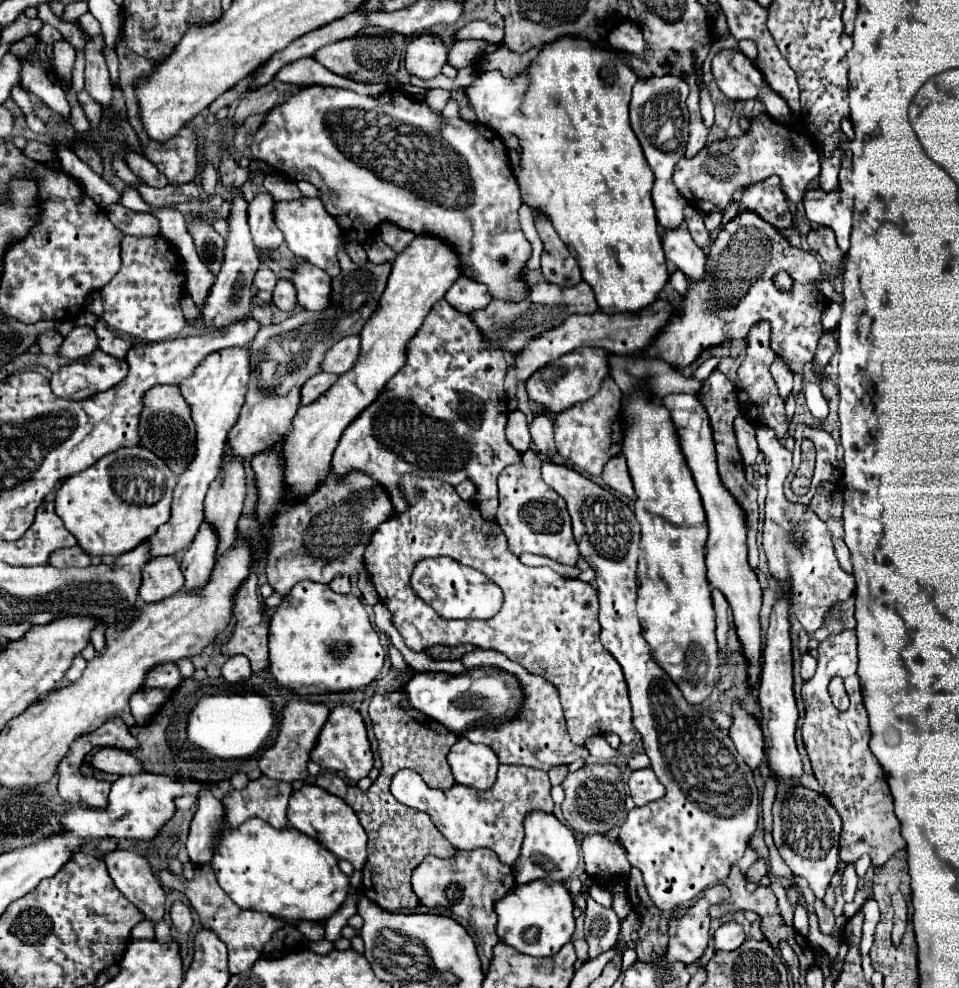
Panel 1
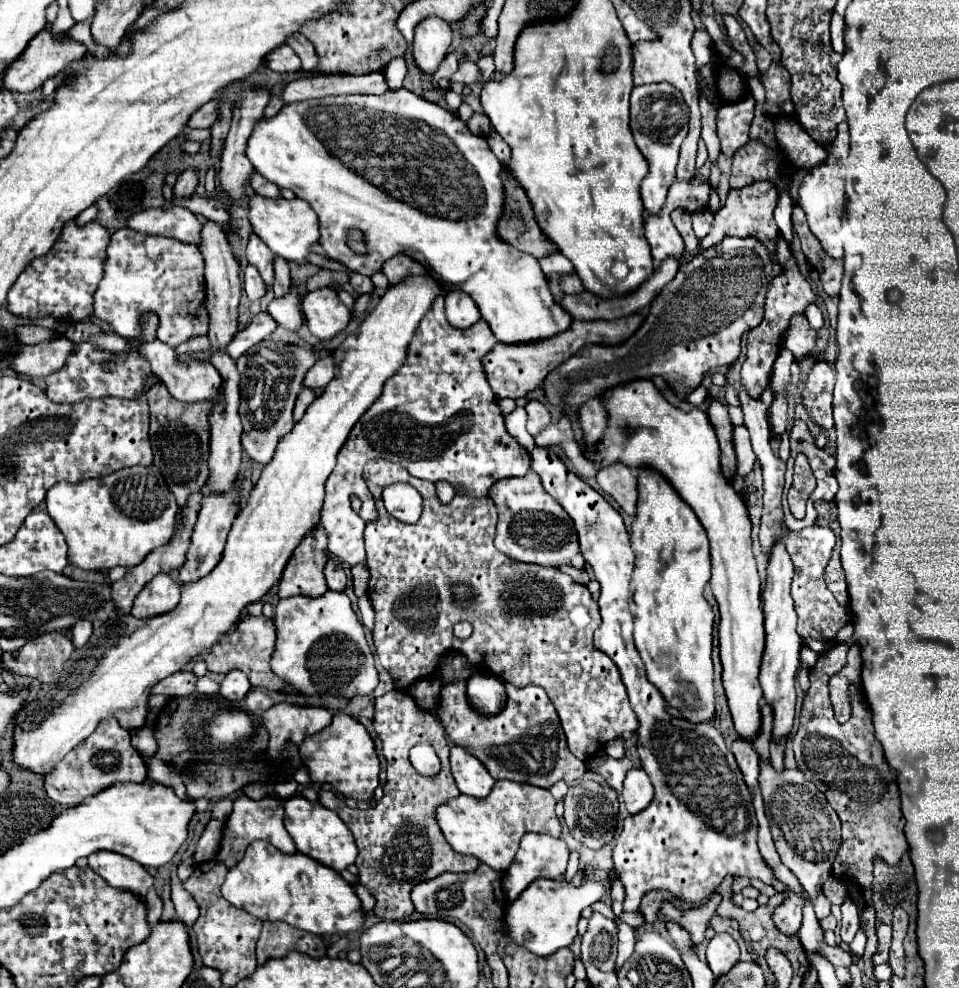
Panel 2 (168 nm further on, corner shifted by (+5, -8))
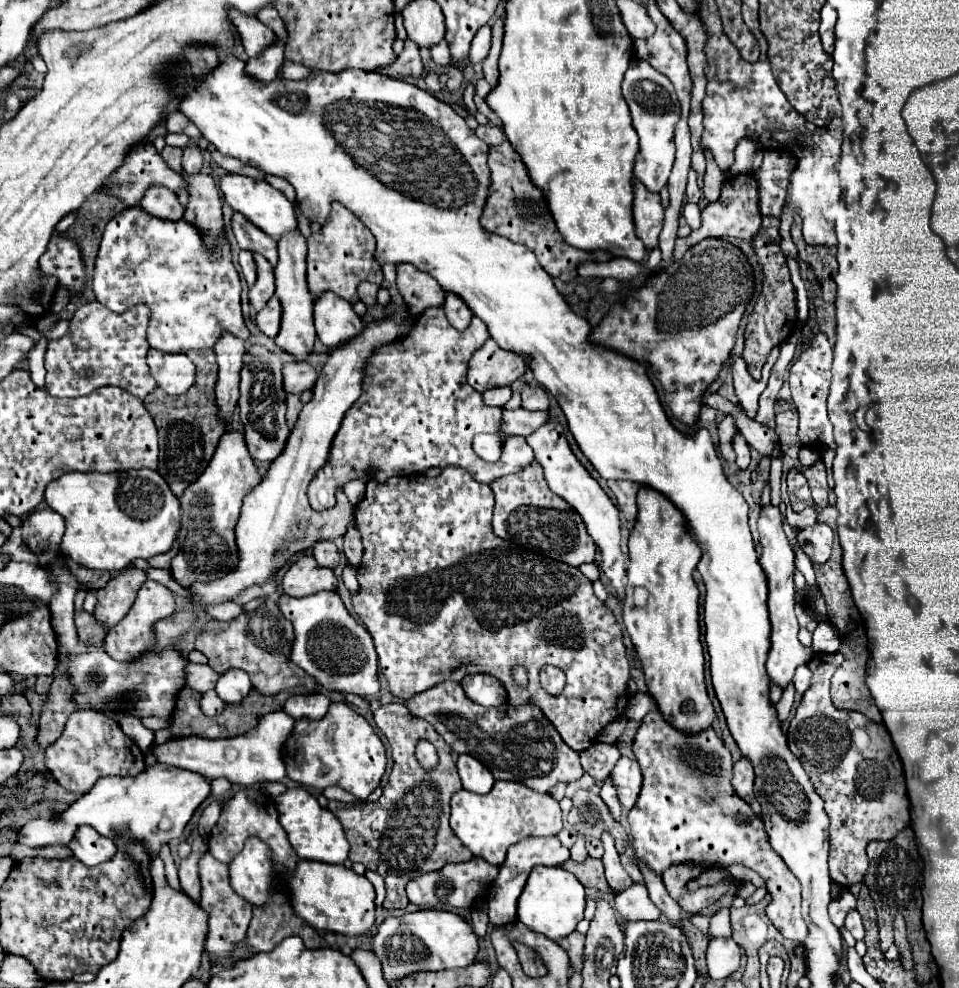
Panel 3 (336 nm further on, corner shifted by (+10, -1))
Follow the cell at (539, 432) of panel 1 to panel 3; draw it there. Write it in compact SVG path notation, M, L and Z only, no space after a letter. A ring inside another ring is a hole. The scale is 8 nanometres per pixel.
M524 383L522 387L522 407L530 411L546 411L548 397L538 383Z

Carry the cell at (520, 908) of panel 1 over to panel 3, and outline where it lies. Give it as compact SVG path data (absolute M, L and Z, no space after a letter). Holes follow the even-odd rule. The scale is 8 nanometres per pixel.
M538 865L532 869L526 887L518 899L518 919L524 925L528 925L528 929L544 933L548 939L556 941L570 935L576 929L580 915L584 915L584 905L586 905L584 887L572 873L568 873L562 867Z

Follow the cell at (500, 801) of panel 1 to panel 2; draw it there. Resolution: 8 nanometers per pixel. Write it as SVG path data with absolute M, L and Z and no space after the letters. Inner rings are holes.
M497 780L487 798L473 798L459 794L435 808L435 822L441 828L447 844L467 856L475 856L479 862L505 872L519 848L519 838L525 832L543 832L551 836L561 834L559 820L555 816L555 798L549 790L539 786Z

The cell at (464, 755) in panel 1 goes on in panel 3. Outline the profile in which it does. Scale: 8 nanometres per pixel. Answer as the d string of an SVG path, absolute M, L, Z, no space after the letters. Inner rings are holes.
M460 755L458 775L462 779L464 789L472 791L472 793L488 793L496 781L492 777L492 773L472 755Z

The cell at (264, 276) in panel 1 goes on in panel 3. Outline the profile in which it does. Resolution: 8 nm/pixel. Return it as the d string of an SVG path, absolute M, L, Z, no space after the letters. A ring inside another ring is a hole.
M240 251L240 267L242 267L242 273L244 273L246 285L252 287L254 281L256 281L256 263L254 263L254 257L252 257L250 251Z

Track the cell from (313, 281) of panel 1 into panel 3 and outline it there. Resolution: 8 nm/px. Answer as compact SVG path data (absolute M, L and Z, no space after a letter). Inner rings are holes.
M324 293L314 301L314 323L318 339L330 349L364 331L364 323L352 305L334 293Z

